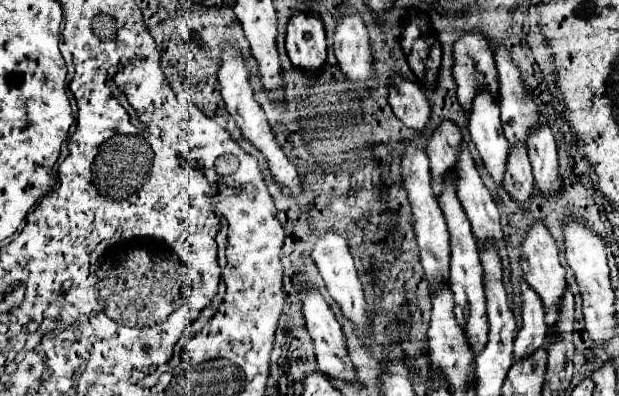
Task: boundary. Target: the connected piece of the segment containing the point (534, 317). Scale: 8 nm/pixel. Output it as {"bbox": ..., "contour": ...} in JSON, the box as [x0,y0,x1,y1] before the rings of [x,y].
{"bbox":[513,282,547,364],"contour":[[[525,282],[521,286],[521,292],[523,292],[523,328],[515,338],[513,364],[517,364],[517,360],[525,360],[533,356],[533,352],[537,352],[547,338],[545,310],[539,296],[531,292]]]}

